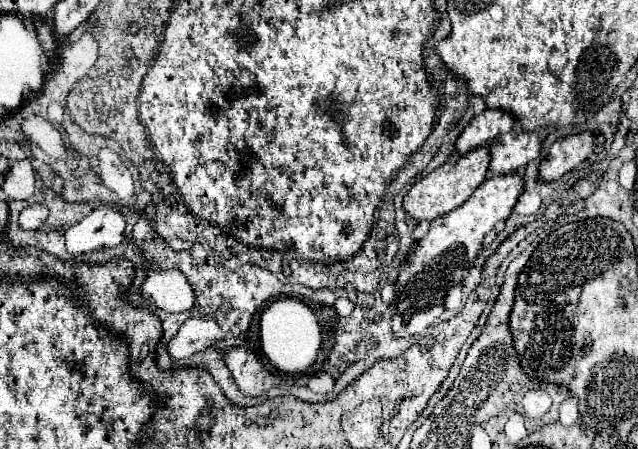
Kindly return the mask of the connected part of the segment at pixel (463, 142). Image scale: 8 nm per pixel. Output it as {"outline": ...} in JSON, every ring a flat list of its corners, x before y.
{"outline":[[485,109,481,115,475,115,471,123,463,129,463,133,457,137,455,149,459,155,465,155,473,149,485,147,495,137,511,131,513,125,515,125,513,115,501,109]]}

